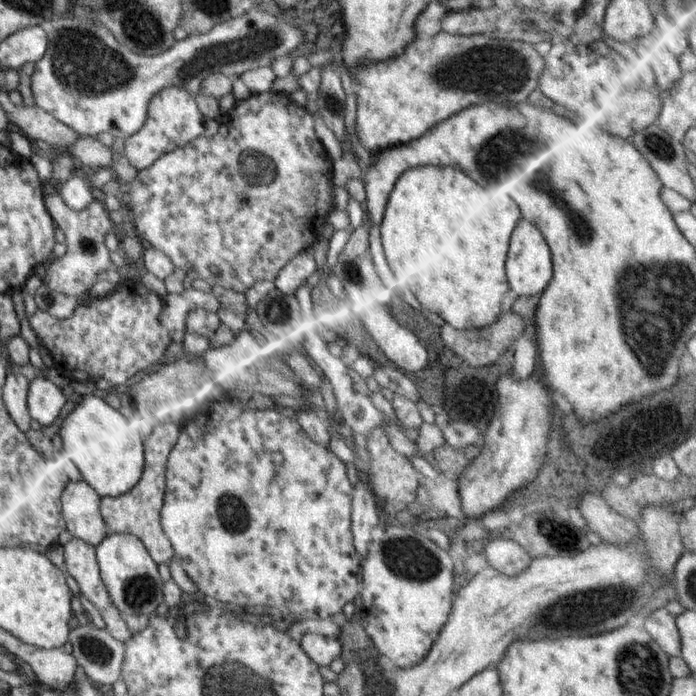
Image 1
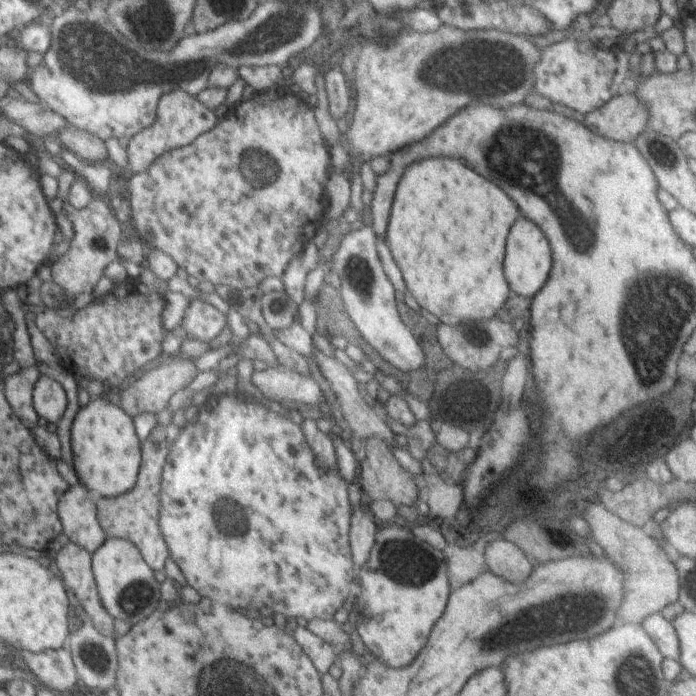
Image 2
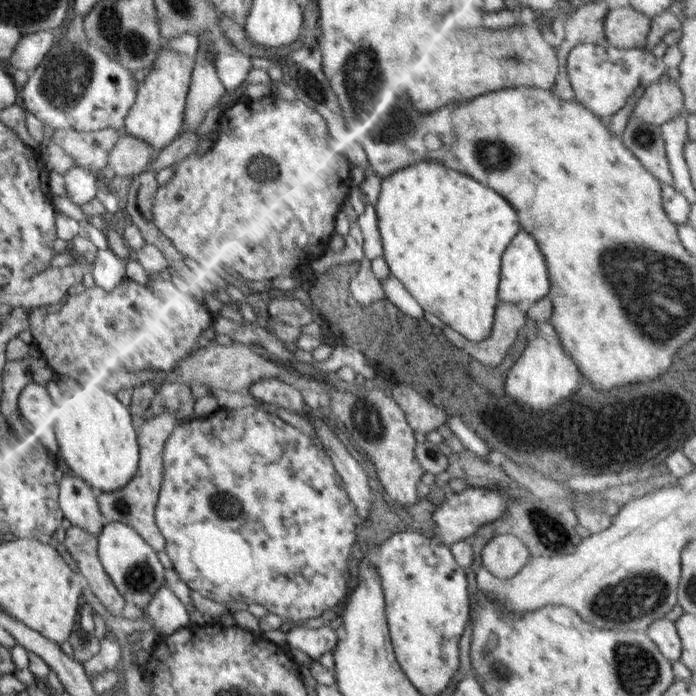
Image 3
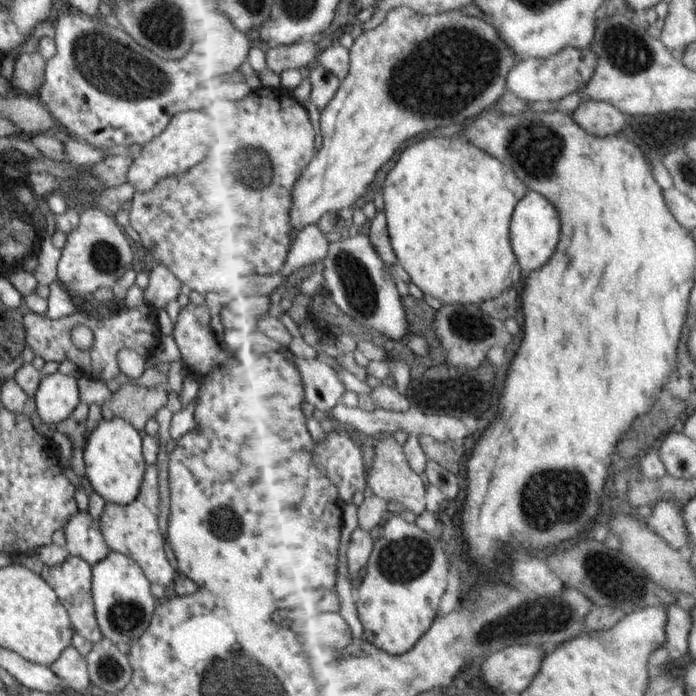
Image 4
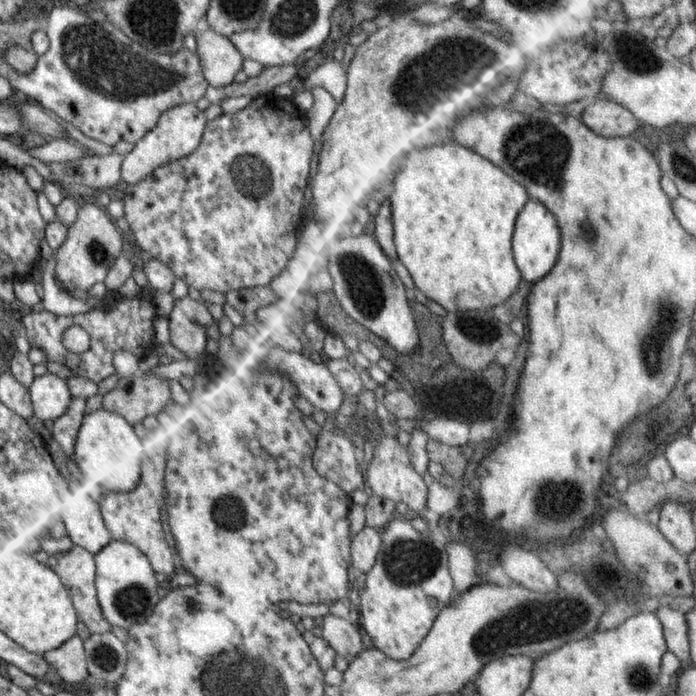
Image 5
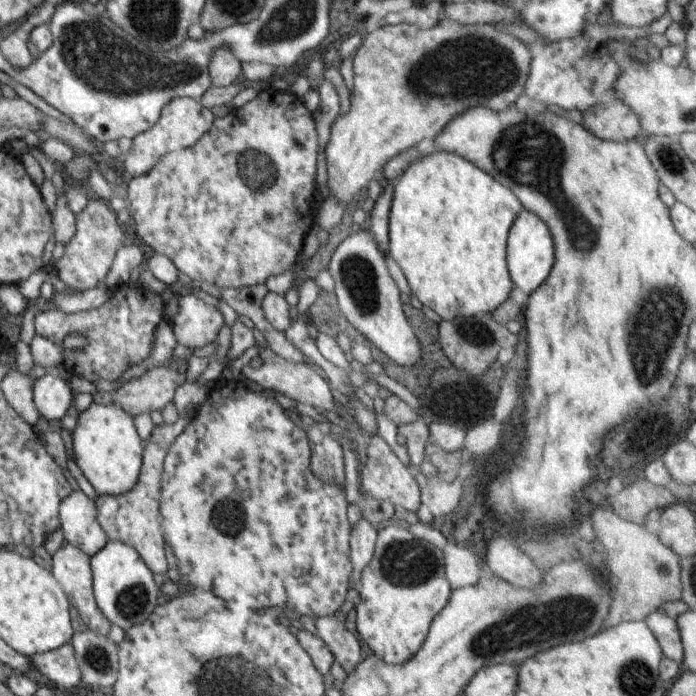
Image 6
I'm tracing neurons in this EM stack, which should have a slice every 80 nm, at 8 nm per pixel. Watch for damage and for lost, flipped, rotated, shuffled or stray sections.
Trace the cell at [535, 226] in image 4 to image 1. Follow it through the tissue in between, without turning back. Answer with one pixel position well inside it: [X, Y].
[529, 263]

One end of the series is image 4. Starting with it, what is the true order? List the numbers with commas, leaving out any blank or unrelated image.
4, 5, 6, 2, 1, 3

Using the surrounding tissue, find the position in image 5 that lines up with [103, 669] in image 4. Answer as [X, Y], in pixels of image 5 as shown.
[106, 659]

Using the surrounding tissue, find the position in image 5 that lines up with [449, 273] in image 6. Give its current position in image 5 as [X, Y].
[453, 270]

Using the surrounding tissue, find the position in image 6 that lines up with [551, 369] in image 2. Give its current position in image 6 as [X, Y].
[551, 369]

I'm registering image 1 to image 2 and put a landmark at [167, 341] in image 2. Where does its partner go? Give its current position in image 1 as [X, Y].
[163, 344]

